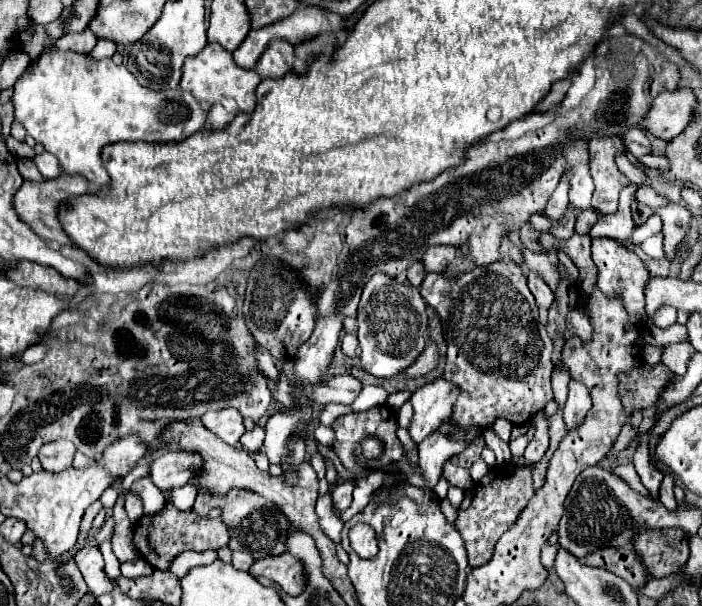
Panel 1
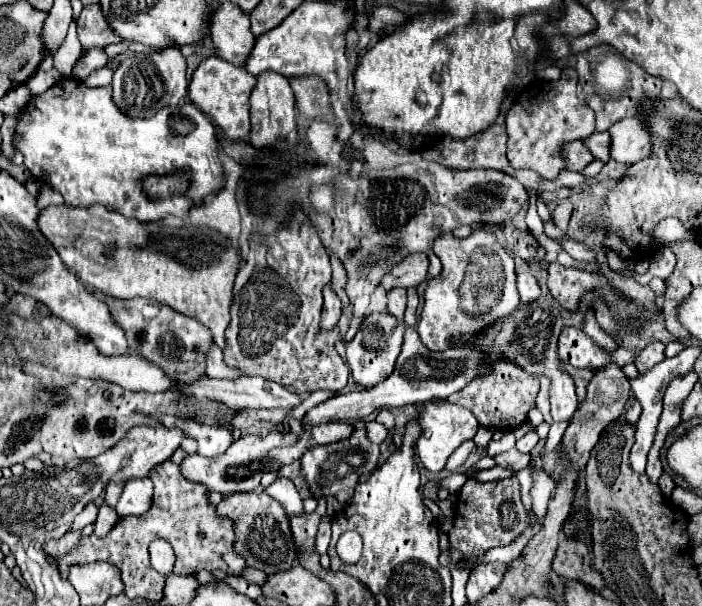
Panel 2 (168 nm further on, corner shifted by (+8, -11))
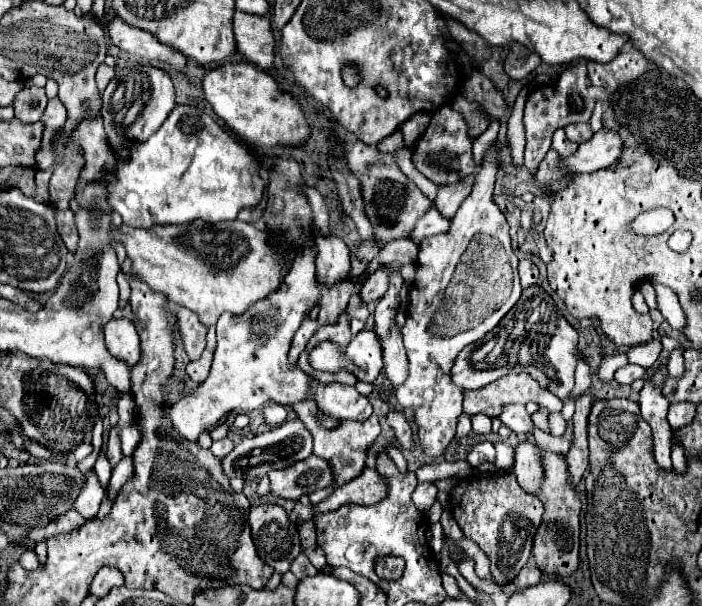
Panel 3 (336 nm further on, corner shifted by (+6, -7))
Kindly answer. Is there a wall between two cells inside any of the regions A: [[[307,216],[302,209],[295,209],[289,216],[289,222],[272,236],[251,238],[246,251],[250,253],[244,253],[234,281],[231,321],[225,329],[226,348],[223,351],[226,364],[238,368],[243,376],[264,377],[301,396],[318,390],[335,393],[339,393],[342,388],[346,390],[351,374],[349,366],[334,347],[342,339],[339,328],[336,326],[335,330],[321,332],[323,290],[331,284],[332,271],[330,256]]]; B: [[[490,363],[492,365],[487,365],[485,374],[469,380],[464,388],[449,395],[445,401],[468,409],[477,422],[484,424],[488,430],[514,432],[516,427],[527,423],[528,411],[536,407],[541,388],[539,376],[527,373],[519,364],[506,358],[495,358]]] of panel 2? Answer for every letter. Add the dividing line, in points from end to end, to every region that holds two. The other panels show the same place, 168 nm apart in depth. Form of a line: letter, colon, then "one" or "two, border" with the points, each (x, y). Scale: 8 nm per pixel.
A: one
B: one

